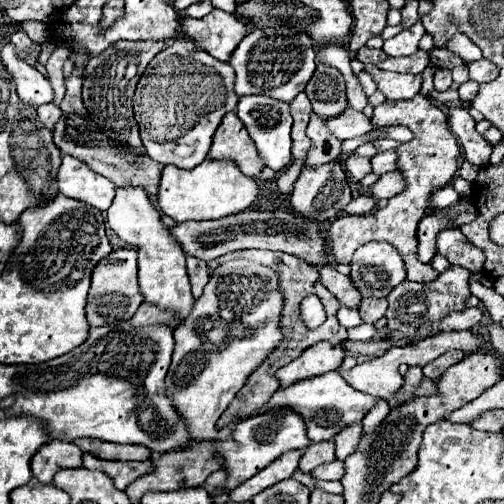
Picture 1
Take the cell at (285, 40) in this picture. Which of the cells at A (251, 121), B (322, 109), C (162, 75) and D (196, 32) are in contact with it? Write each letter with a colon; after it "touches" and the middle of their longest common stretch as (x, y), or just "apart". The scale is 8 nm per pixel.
A: touches (265, 95)
B: touches (310, 76)
C: touches (234, 80)
D: touches (238, 45)

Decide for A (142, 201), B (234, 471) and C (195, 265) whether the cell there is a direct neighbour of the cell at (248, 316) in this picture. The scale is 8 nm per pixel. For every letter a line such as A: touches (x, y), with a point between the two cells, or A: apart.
A: touches (189, 314)
B: touches (226, 439)
C: touches (204, 286)

